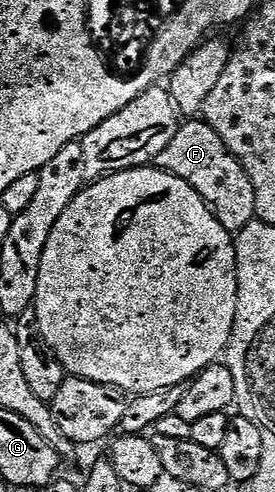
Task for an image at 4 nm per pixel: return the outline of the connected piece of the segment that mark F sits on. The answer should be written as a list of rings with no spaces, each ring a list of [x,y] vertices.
[[[205,119],[183,120],[176,135],[172,135],[168,147],[156,155],[153,164],[191,185],[204,199],[212,215],[216,215],[220,227],[232,235],[238,234],[241,229],[248,227],[250,221],[255,220],[256,195],[252,191],[252,183],[236,155],[228,151],[224,139],[216,135],[216,131]]]

